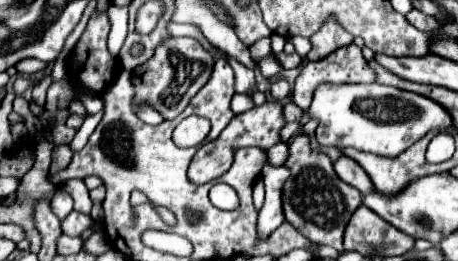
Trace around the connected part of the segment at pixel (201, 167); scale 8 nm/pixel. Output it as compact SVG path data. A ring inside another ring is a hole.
M266 101L260 107L254 107L246 113L236 115L214 141L208 141L198 149L198 153L194 155L194 159L190 163L190 171L188 171L190 181L192 183L208 183L212 179L218 179L220 175L224 175L232 167L234 153L242 147L260 147L260 149L268 151L272 145L282 143L280 129L284 125L286 125L286 119L282 115L282 105L278 101Z

